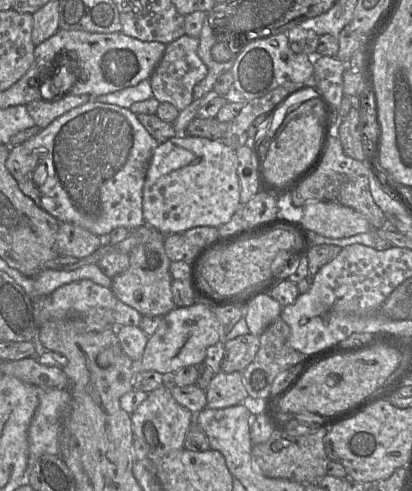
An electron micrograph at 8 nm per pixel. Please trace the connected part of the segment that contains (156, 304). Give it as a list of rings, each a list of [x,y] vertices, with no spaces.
[[[163,240],[140,243],[129,253],[129,267],[112,279],[111,290],[118,300],[143,316],[164,316],[176,306],[173,301],[170,274],[171,260],[165,253]]]

